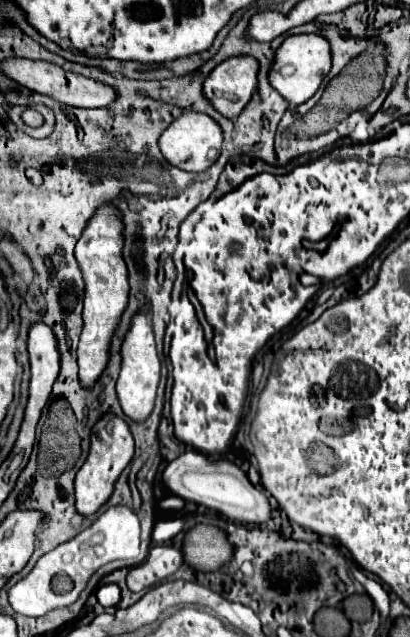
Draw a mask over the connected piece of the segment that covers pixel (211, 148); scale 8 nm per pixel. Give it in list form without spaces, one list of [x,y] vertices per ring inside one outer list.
[[[183,113],[161,133],[159,149],[171,167],[189,173],[201,173],[217,161],[221,153],[221,141],[223,141],[223,133],[211,117],[203,113]]]

